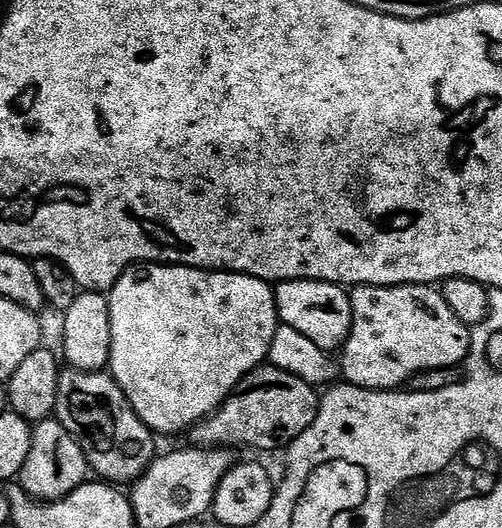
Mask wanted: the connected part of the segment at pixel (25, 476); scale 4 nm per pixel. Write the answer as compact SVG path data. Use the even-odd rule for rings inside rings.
M41 420L33 427L30 455L26 457L26 466L22 466L18 477L28 496L41 502L55 502L63 496L69 496L89 476L90 469L78 442L60 425L59 420Z

